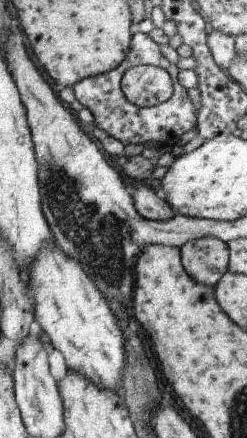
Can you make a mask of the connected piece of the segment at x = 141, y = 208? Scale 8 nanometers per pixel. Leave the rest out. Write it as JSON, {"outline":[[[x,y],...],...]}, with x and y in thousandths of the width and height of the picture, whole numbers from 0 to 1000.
{"outline":[[[563,422],[534,447],[555,486],[587,500],[611,505],[684,505],[709,493],[684,466],[636,447],[611,427]]]}

